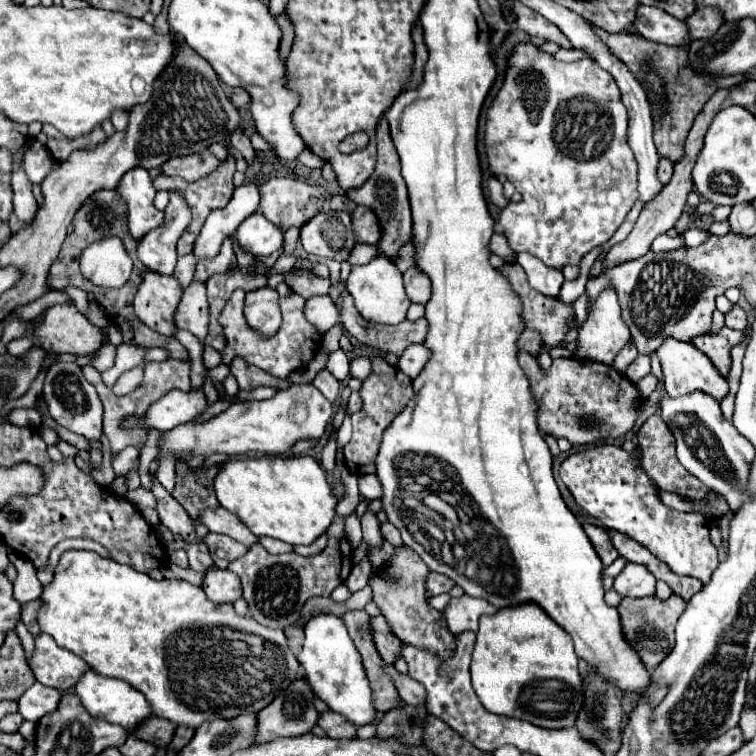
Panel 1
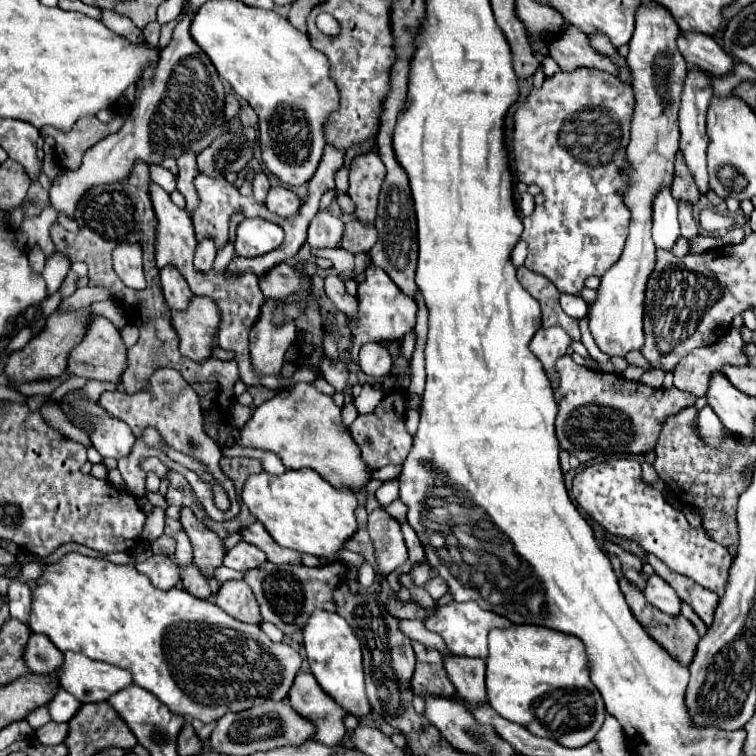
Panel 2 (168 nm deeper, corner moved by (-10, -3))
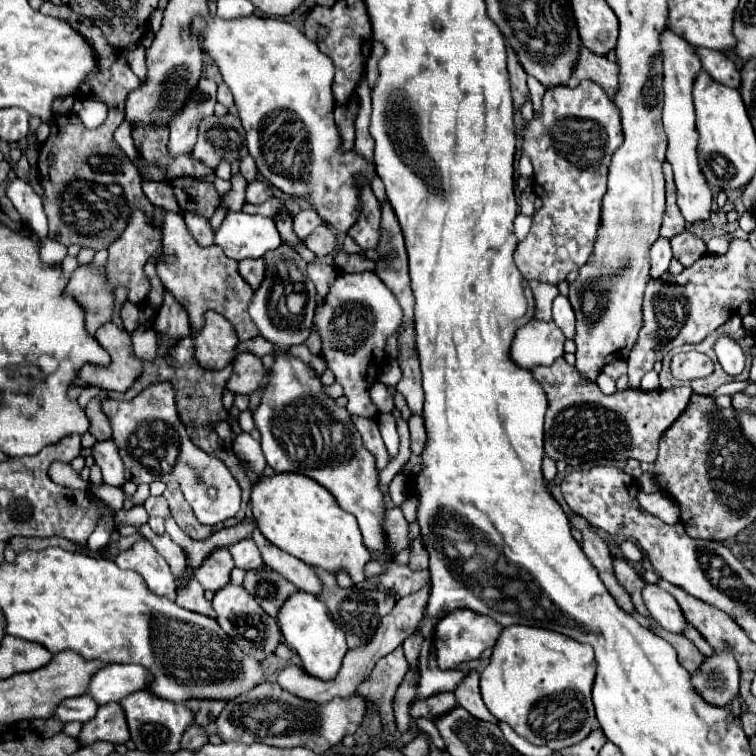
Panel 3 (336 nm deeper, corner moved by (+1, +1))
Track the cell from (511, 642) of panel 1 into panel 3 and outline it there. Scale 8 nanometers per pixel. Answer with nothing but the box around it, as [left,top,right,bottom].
[480,626,596,750]

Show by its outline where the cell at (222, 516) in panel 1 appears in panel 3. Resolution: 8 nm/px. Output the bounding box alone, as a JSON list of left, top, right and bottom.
[252,530,322,594]

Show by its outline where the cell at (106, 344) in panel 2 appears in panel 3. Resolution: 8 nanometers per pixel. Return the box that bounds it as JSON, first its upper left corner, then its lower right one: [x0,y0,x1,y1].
[80,322,142,392]

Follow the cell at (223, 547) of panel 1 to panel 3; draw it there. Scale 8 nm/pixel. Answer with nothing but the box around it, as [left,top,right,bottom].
[230,538,264,570]

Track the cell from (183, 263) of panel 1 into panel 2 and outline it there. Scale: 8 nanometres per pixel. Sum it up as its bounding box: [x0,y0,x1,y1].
[193,240,215,272]

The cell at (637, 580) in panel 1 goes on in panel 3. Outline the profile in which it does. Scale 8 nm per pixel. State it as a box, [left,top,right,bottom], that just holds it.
[644,584,686,634]

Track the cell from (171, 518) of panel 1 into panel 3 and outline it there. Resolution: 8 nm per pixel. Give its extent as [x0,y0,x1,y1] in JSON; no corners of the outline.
[192,550,234,592]

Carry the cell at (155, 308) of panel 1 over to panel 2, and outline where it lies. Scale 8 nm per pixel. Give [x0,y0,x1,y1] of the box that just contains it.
[171,296,219,360]

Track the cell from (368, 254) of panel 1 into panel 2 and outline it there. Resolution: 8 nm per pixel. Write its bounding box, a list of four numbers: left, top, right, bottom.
[311,250,355,279]

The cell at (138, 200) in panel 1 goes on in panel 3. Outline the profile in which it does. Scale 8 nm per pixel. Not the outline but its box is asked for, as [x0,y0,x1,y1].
[156,212,254,340]

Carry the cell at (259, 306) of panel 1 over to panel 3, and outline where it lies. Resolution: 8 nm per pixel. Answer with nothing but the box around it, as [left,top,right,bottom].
[226,352,264,396]

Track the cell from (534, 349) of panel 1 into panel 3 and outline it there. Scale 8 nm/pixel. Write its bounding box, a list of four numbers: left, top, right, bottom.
[510,318,564,370]

